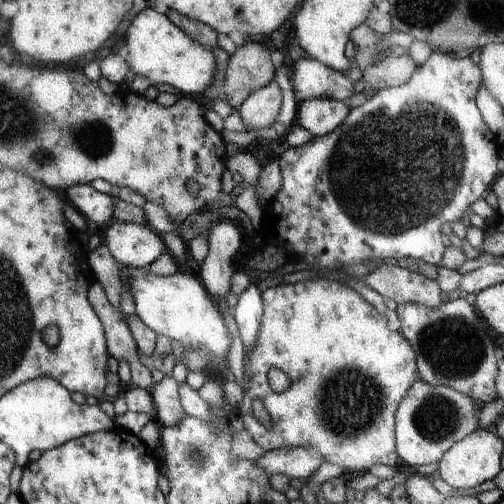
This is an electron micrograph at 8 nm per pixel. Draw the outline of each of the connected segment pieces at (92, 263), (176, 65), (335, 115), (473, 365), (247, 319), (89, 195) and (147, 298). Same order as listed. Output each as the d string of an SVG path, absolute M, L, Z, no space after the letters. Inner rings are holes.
M101 243L95 250L87 251L88 265L105 291L105 296L113 308L119 310L122 282L120 281L120 264L111 256L105 243Z
M147 8L134 16L126 30L125 46L127 66L134 75L147 78L151 85L169 84L179 95L190 95L201 100L205 88L209 88L215 80L217 64L213 52L191 40L164 13L153 8Z
M308 98L298 104L296 124L312 136L323 136L343 122L349 109L343 101L332 98Z
M464 295L452 296L450 300L441 301L437 306L429 308L422 304L399 303L395 314L400 322L400 333L409 341L415 353L417 372L423 382L431 386L447 386L478 402L491 402L497 398L494 385L497 366L493 355L496 347L493 344L493 338L489 339L487 321L479 314L475 314L474 305L469 304Z
M250 283L240 294L233 309L244 356L255 346L255 334L259 332L259 322L262 316L262 298L255 284Z
M75 184L65 190L65 196L86 220L103 223L112 218L111 208L113 208L114 194L95 191L89 184Z
M127 267L129 270L129 292L133 298L134 313L145 326L156 335L167 337L176 347L176 352L186 372L209 374L216 379L233 380L225 356L231 344L231 334L223 323L211 296L205 292L196 275L175 272L173 276L155 276L144 268Z

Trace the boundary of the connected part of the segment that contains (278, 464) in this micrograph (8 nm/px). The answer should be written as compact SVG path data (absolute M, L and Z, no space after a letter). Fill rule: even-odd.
M291 446L265 451L265 454L255 461L255 466L263 468L268 477L271 474L285 474L290 479L307 479L322 463L323 458L312 448Z

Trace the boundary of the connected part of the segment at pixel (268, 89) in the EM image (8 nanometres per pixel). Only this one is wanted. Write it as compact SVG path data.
M275 81L251 92L238 108L245 132L271 127L281 105L282 94Z

